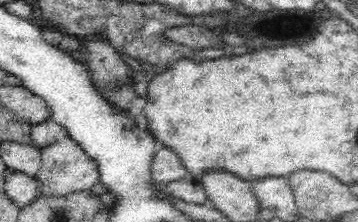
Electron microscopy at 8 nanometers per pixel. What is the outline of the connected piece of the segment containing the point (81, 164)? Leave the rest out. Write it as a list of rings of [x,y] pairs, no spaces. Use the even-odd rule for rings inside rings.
[[[64,135],[54,144],[40,149],[41,167],[34,179],[42,182],[45,193],[49,196],[64,196],[71,192],[90,189],[100,180],[98,165],[92,157],[84,153],[84,149],[72,140],[68,135]]]

